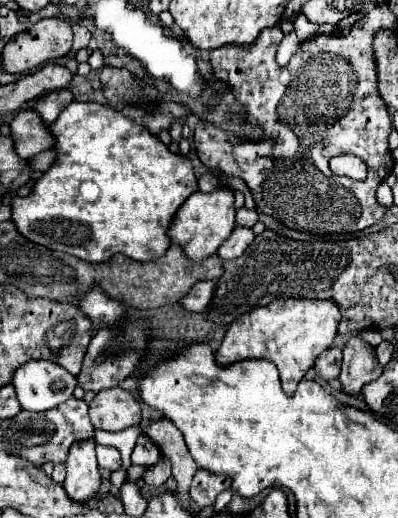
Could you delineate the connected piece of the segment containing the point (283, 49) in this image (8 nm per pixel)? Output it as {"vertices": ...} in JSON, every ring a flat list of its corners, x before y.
{"vertices":[[292,31,292,33,290,33,290,35,286,35,286,37,282,39,282,43,278,45,278,53,276,53,276,61,278,61,280,65,288,65,290,57,292,57,292,55,296,53,298,45,300,45,300,41,298,41,296,33]]}

